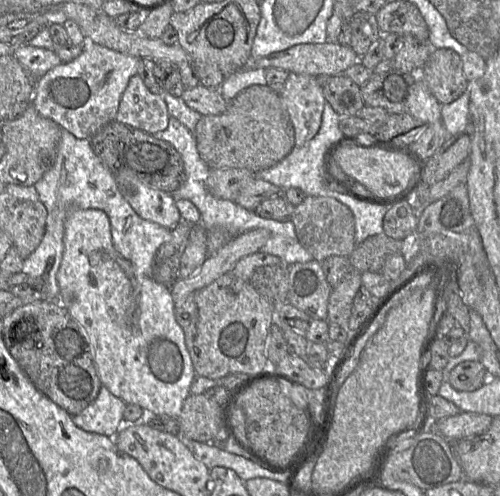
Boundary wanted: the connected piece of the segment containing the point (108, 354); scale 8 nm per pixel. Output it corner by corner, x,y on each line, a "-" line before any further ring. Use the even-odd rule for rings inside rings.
70,210
64,224
63,244
62,259
56,275
58,300
86,332
101,384
126,404
141,407
147,415
178,417
185,399
191,394
190,385
196,373
185,344
183,329
175,318
170,286
139,274
119,254
112,242
110,220
102,210

